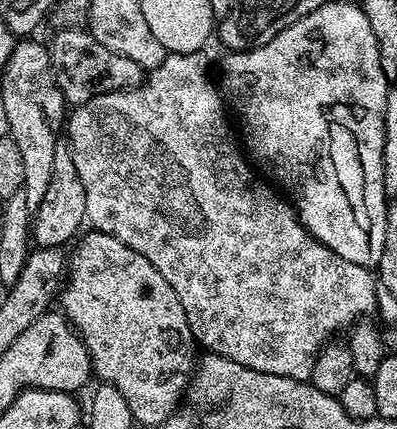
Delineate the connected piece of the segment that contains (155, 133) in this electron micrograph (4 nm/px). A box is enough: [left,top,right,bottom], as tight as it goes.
[64,52,379,380]

